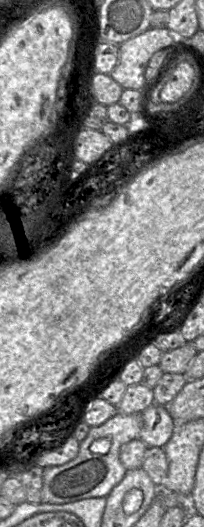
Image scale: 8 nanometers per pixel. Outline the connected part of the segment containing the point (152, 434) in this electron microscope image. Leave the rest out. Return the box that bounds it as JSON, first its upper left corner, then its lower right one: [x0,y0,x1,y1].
[139,404,175,447]

